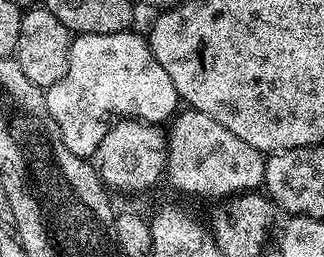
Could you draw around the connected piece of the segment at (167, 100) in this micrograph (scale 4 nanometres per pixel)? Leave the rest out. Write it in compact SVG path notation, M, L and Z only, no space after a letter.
M136 30L77 35L70 46L66 74L47 88L44 97L66 150L85 158L95 157L102 138L115 121L131 118L160 126L173 119L176 104L181 103L170 74L162 70L147 39Z

